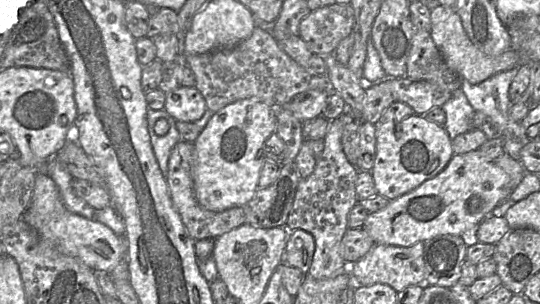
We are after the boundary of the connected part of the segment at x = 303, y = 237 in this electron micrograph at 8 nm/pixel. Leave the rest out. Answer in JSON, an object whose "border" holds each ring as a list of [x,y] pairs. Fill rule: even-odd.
{"border":[[[288,230],[284,262],[306,275],[313,259],[314,249],[314,238],[310,233],[303,230],[292,232]]]}

